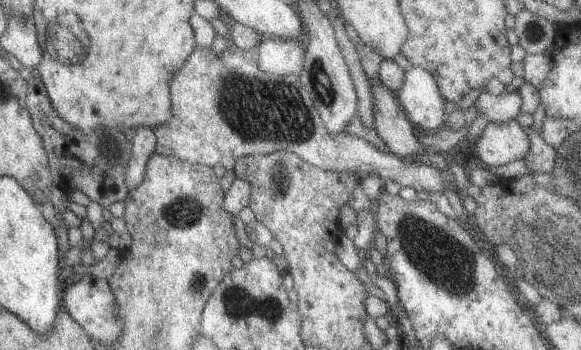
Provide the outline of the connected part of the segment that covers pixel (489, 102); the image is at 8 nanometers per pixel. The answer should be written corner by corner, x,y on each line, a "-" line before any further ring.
482,90
480,96
474,100
476,116
488,120
488,124
504,124
514,120
520,114
520,96
516,90
504,90
498,96

